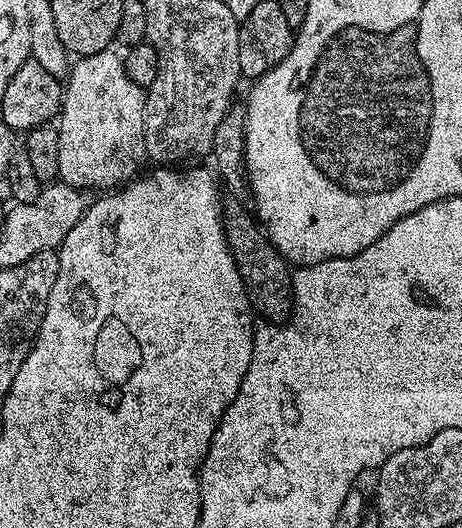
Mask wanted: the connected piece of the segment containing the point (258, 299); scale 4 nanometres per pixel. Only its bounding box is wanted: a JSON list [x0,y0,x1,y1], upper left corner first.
[222,199,293,323]

